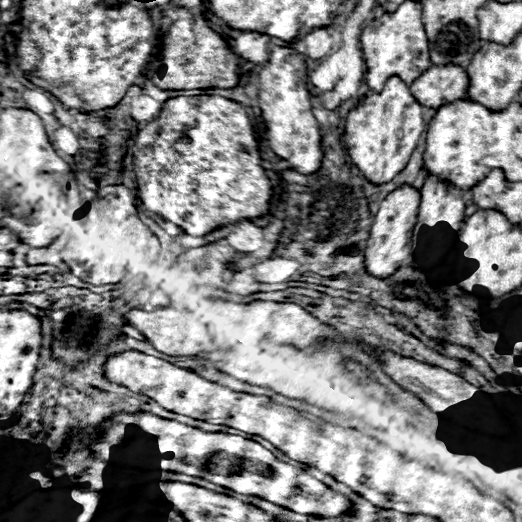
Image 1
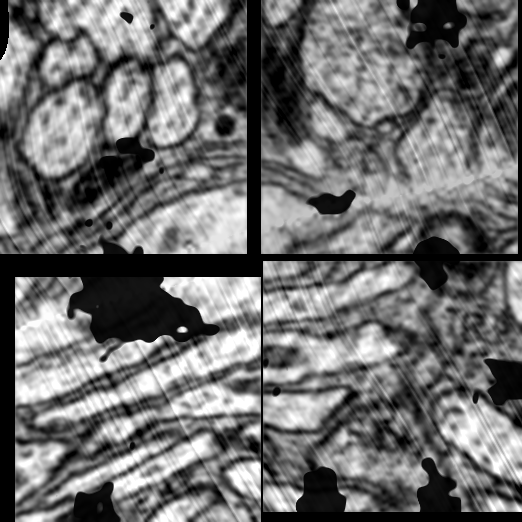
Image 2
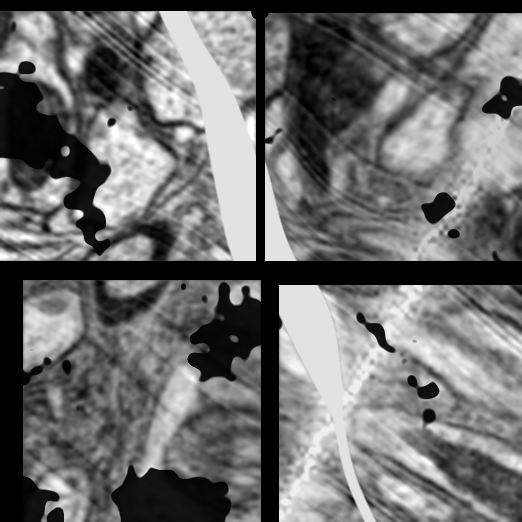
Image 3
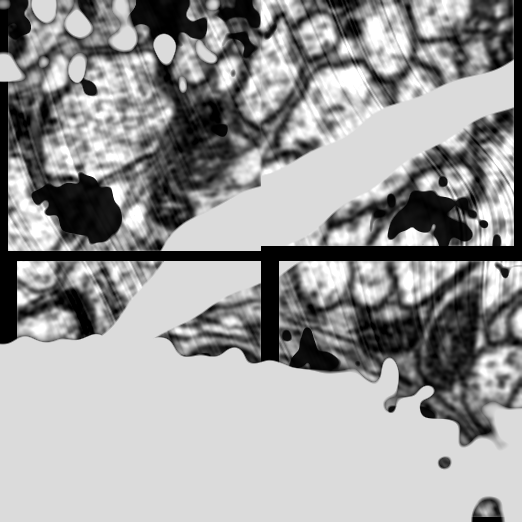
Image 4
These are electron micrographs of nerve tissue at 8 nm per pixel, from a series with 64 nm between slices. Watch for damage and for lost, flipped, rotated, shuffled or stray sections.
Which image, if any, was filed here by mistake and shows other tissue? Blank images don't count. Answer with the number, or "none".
none

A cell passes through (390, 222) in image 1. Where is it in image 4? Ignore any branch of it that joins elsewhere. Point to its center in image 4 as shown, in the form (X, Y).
(323, 268)

